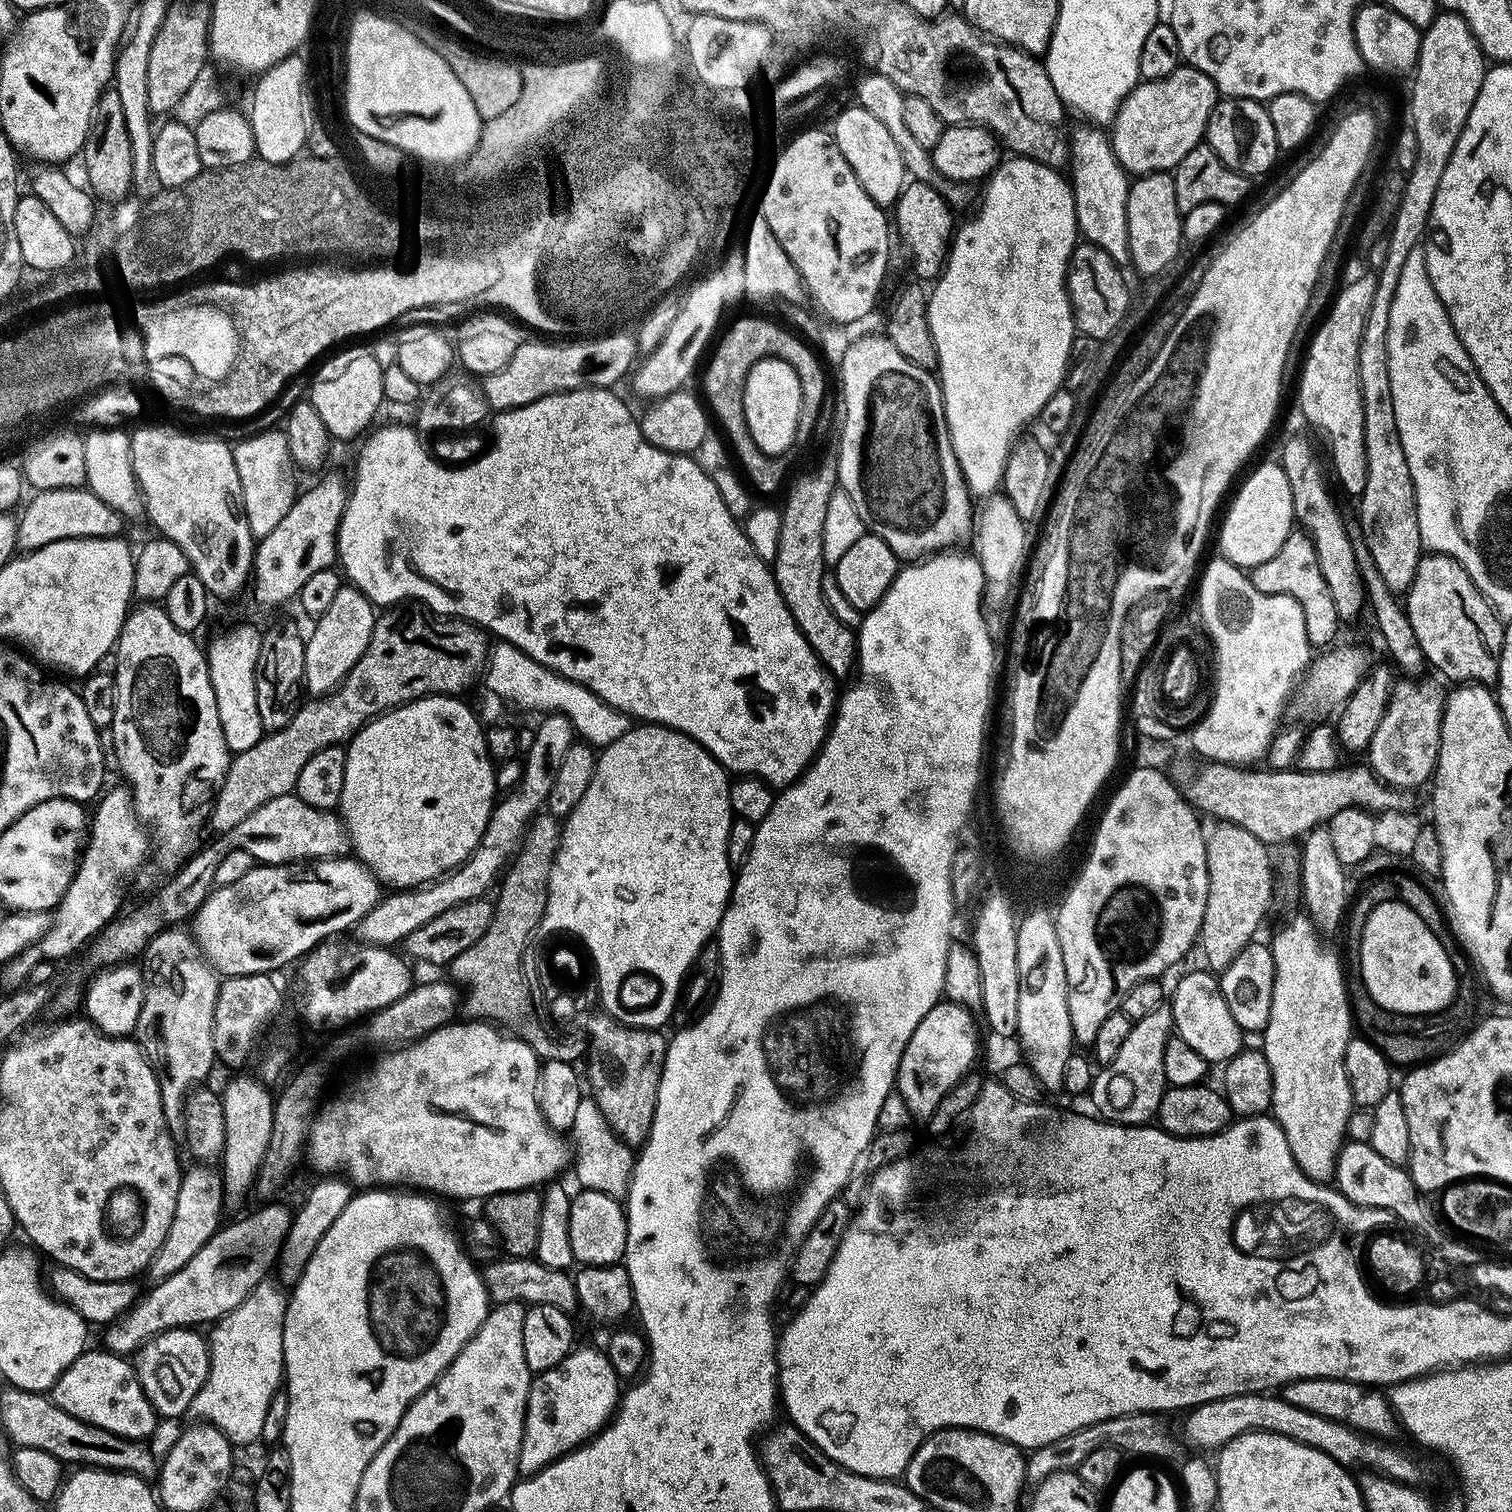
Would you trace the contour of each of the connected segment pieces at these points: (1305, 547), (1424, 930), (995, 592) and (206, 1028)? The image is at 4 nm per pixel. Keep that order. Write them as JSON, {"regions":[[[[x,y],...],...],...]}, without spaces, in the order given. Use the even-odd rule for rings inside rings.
{"regions":[[[[1293,530],[1282,542],[1282,550],[1274,554],[1274,558],[1262,562],[1250,572],[1254,586],[1271,596],[1293,596],[1302,606],[1302,614],[1306,618],[1306,634],[1308,642],[1313,646],[1319,644],[1331,645],[1336,636],[1336,611],[1334,598],[1330,598],[1330,586],[1326,586],[1326,578],[1318,568],[1318,558],[1308,533],[1303,530]]],[[[1393,898],[1383,900],[1381,904],[1375,904],[1372,913],[1362,921],[1364,933],[1360,936],[1360,976],[1364,979],[1364,988],[1368,991],[1368,996],[1380,1008],[1385,1008],[1385,1013],[1398,1016],[1431,1016],[1433,1012],[1443,1012],[1445,1008],[1451,1008],[1457,995],[1456,989],[1456,968],[1452,965],[1452,960],[1448,957],[1448,952],[1444,949],[1444,944],[1432,933],[1433,925],[1429,921],[1420,917],[1410,905],[1405,904],[1403,899]]],[[[996,494],[987,501],[984,513],[979,513],[978,527],[974,532],[974,541],[976,540],[977,548],[974,549],[982,566],[984,575],[984,595],[982,597],[982,607],[984,609],[984,621],[988,627],[990,638],[994,642],[1000,642],[1004,635],[1007,637],[1008,632],[1008,607],[1012,604],[1012,599],[1016,596],[1016,587],[1020,584],[1020,575],[1024,572],[1024,563],[1028,560],[1028,528],[1029,525],[1014,510],[1014,506],[1008,497],[1004,494]]],[[[169,926],[158,933],[148,944],[146,956],[160,960],[160,965],[156,968],[156,981],[144,989],[142,1014],[138,1014],[134,1039],[156,1069],[168,1129],[180,1134],[184,1130],[184,1104],[188,1096],[207,1081],[204,1079],[218,1064],[213,1029],[215,1002],[222,980],[204,959],[195,935],[184,926]]]]}

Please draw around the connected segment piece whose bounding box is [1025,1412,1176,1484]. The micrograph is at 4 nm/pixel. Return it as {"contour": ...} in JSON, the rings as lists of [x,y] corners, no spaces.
{"contour":[[[1137,1412],[1134,1415],[1122,1415],[1118,1418],[1104,1419],[1100,1423],[1094,1423],[1089,1427],[1076,1431],[1074,1434],[1060,1438],[1057,1442],[1048,1443],[1044,1447],[1035,1448],[1027,1457],[1027,1476],[1031,1483],[1037,1484],[1048,1476],[1060,1471],[1073,1471],[1079,1469],[1082,1462],[1100,1448],[1117,1448],[1128,1454],[1140,1456],[1166,1457],[1176,1450],[1173,1440],[1168,1436],[1165,1428],[1158,1424],[1159,1420],[1153,1413]]]}

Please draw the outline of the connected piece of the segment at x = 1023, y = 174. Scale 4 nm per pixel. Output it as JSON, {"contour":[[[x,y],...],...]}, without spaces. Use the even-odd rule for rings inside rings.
{"contour":[[[1008,158],[997,167],[983,185],[984,197],[980,200],[980,209],[973,214],[972,220],[955,229],[950,241],[944,271],[931,285],[928,298],[928,325],[936,343],[936,368],[940,389],[944,395],[946,422],[950,430],[950,438],[954,446],[954,454],[960,463],[960,469],[968,482],[968,490],[973,497],[988,498],[1001,487],[1004,471],[1008,466],[1008,457],[1012,455],[1018,441],[1021,439],[1024,427],[1039,417],[1051,395],[1062,388],[1064,371],[1068,368],[1068,359],[1072,349],[1072,341],[1076,339],[1076,320],[1072,316],[1072,303],[1068,300],[1068,259],[1072,257],[1078,243],[1076,226],[1076,203],[1072,197],[1072,186],[1067,179],[1048,180],[1054,176],[1053,169],[1037,160],[1023,158]]]}

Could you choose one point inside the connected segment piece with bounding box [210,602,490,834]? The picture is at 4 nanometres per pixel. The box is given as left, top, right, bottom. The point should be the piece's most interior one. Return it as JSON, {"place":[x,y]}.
{"place":[413,653]}

